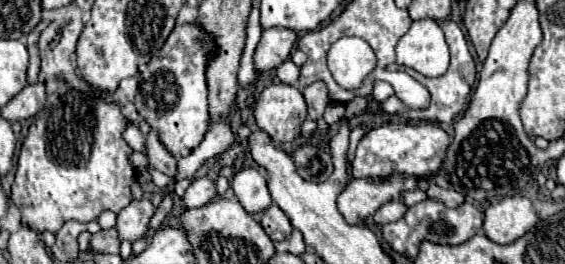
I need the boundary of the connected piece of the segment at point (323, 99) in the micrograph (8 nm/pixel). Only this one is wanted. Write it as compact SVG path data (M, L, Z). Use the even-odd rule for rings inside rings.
M315 81L311 85L307 85L303 89L303 97L307 101L307 107L309 107L309 117L311 119L317 119L319 121L319 131L325 131L327 129L327 123L321 119L325 107L329 105L329 91L325 87L323 81Z

